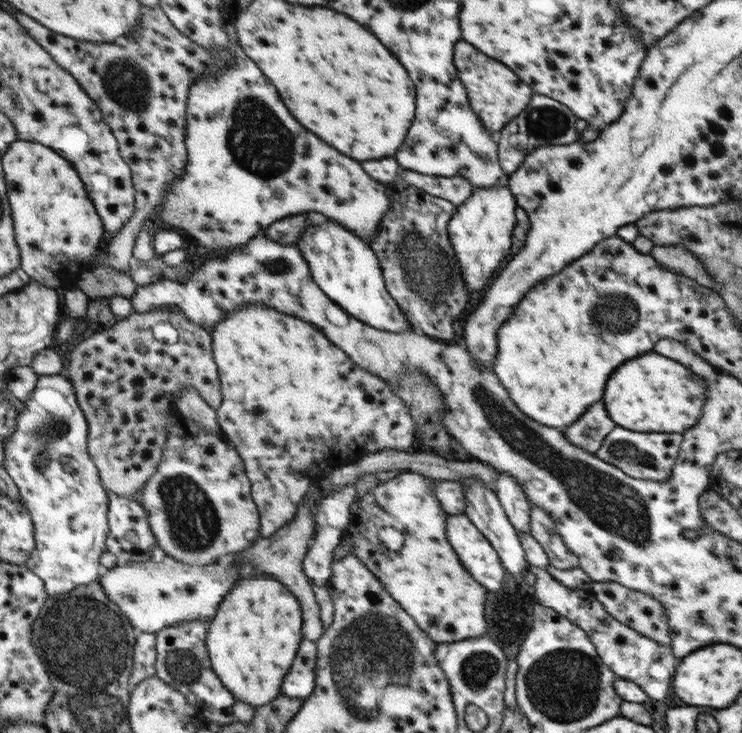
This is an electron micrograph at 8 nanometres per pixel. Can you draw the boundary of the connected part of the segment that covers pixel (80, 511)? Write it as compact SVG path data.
M62 374L42 376L37 389L25 400L25 405L18 419L18 430L5 445L5 466L35 518L38 545L28 565L45 580L51 596L64 595L82 584L102 580L98 568L103 564L103 554L109 550L106 540L111 536L111 495L103 484L99 466L92 458L90 423L79 404L79 395L71 379Z

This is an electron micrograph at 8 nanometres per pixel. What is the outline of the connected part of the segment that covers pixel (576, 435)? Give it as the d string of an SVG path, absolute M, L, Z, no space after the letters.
M596 402L596 406L592 406L592 410L588 410L588 414L584 414L584 418L580 418L580 422L572 426L572 430L564 430L563 433L574 446L596 455L595 452L614 426L616 424L610 420L604 402Z

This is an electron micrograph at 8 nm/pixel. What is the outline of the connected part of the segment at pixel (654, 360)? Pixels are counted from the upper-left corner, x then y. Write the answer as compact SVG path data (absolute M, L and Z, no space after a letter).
M653 350L648 354L642 354L634 360L628 360L620 370L616 370L616 378L608 382L608 410L612 410L612 418L616 418L616 424L634 432L676 432L683 434L692 429L700 421L703 414L704 401L707 400L707 386L704 380L700 380L687 366L676 362L664 355L656 354Z

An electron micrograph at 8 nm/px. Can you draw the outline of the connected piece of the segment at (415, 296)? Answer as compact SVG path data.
M402 177L386 185L389 209L383 214L370 245L382 263L387 290L411 321L415 333L452 342L454 316L460 316L468 302L467 282L449 231L450 220L458 207L448 199L412 186Z

